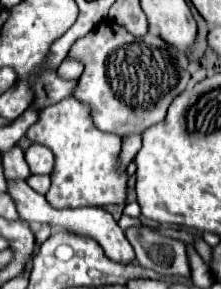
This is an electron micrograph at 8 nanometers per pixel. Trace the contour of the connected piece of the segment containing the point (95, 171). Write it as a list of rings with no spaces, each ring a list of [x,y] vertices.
[[[69,96],[41,110],[39,120],[27,130],[27,138],[47,146],[55,156],[51,188],[45,194],[53,208],[105,206],[125,202],[127,176],[119,174],[115,168],[117,154],[121,150],[121,138],[95,128],[89,116],[89,108],[83,102]]]

